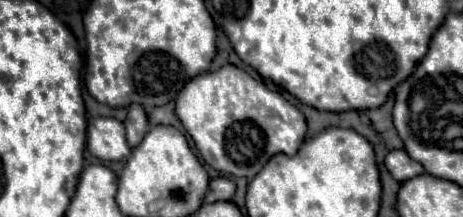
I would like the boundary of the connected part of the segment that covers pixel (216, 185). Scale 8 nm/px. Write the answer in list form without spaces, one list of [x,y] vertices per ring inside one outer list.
[[[218,177],[210,181],[210,191],[206,195],[206,201],[232,201],[236,191],[234,181],[226,179],[226,177]]]

